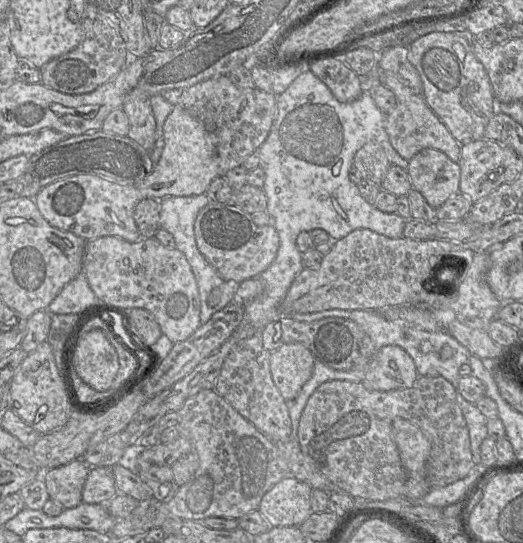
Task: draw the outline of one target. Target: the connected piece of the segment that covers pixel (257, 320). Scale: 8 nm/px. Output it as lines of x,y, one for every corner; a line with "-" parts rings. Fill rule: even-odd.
311,70
304,71
299,77
297,77
290,86
281,94
277,95
277,113
276,118
272,124
271,130
268,134
268,137
264,143
260,146
260,167
265,171
265,182
263,190
267,197
267,208
266,212
271,216
271,224
275,227
280,238
280,245
277,252
277,255
271,265
262,272
258,277
261,279
263,284
262,292
250,300
244,305
244,313
242,319
242,325
252,325
254,328
261,331
267,324
270,322
281,318
281,302
284,300
287,291
289,290
292,282
296,276
304,269
303,264
303,254
298,250
296,246
296,239
302,231
310,232
314,229
323,229
325,230
330,237
340,240
346,237
350,232
357,229
369,229
378,234
384,235
391,239
398,239
403,237
404,226
407,222
407,219
401,217
397,212
396,213
386,213
380,211
376,206
369,204
360,194
360,191
355,183
353,183
349,178
349,170
353,165
354,156
357,151
362,148
366,143
373,142
379,144
385,151
391,165
399,166
402,169
408,169
409,161
402,158
396,150
392,147
390,143
389,136
385,129
386,114
384,114
375,104
375,101
371,97
368,90
364,90
359,98
352,102
339,102
328,86
322,82
317,76
315,76

